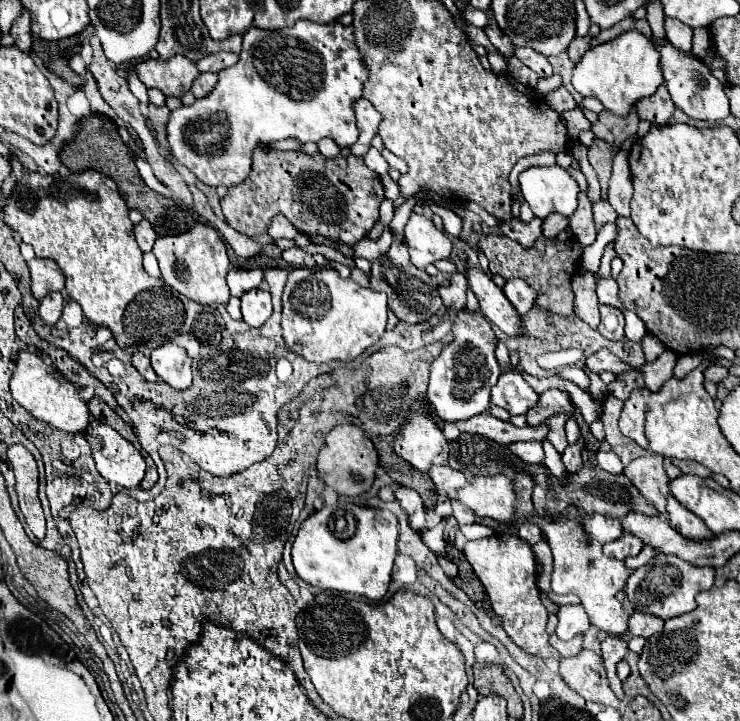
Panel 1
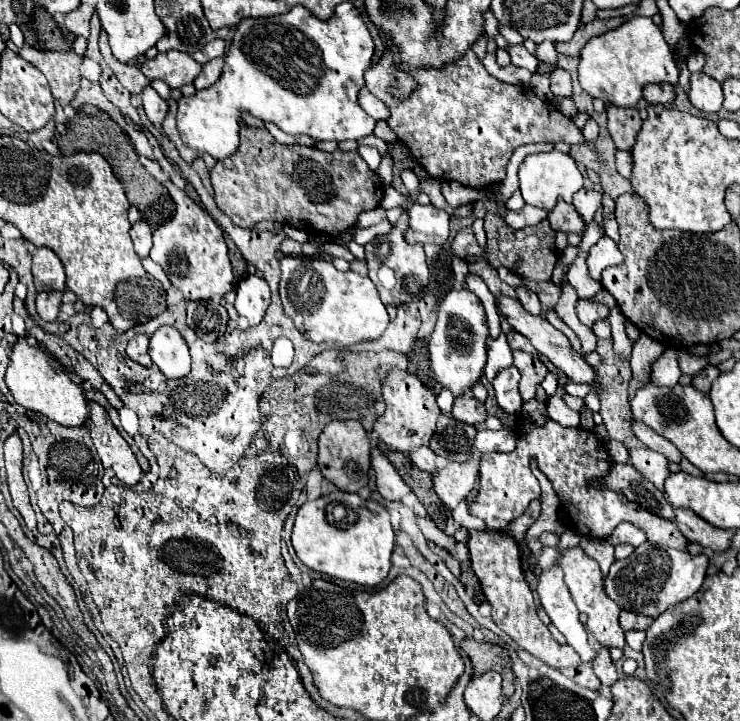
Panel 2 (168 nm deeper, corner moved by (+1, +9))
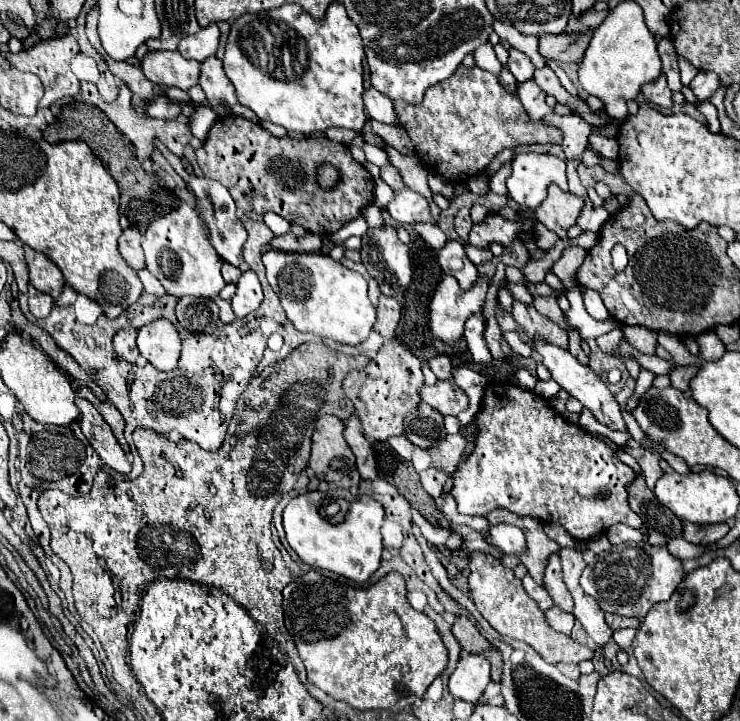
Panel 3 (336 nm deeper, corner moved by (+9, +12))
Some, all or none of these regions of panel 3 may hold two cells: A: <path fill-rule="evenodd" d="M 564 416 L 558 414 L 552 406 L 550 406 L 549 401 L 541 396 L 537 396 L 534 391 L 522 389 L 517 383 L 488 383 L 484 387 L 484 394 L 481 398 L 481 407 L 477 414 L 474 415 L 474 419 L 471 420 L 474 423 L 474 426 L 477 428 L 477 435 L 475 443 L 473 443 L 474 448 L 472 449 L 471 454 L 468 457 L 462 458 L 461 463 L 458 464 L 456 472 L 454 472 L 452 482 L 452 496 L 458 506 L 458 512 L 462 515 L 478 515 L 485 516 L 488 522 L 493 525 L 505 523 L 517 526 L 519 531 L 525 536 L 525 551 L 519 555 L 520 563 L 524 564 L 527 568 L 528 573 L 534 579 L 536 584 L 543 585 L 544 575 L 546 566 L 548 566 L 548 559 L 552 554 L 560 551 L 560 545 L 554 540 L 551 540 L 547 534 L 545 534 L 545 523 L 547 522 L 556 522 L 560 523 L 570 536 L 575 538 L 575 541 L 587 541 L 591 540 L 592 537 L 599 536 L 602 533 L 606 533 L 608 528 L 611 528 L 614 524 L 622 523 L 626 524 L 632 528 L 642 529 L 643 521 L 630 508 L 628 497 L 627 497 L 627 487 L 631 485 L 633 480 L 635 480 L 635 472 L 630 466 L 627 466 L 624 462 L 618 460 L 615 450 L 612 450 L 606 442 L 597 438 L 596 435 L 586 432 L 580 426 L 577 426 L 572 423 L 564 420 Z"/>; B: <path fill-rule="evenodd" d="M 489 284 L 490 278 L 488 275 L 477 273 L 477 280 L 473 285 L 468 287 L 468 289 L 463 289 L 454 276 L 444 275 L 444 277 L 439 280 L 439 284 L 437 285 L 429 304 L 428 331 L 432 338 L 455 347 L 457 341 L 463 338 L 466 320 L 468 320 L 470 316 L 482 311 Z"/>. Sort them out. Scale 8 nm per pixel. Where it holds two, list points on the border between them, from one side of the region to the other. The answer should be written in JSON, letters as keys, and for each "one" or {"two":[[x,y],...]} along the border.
{"A":{"two":[[485,517],[494,508],[505,508],[518,515],[535,517],[544,523]]},"B":"one"}

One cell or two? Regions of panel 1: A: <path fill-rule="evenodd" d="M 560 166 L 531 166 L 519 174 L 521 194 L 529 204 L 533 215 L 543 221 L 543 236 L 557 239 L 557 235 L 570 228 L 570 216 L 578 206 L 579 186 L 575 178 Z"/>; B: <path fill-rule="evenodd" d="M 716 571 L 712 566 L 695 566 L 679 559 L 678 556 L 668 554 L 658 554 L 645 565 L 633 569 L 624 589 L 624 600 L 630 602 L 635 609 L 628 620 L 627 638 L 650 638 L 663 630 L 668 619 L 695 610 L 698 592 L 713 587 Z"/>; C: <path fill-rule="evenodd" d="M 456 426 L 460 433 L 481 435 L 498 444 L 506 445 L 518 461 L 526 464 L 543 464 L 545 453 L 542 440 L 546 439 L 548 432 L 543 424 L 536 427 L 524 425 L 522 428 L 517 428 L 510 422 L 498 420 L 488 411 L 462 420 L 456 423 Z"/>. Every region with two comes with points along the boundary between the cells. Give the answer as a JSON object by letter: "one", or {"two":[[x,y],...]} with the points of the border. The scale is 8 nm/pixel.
{"A":{"two":[[569,217],[554,212],[542,220]]},"B":{"two":[[635,611],[656,615],[664,621]]},"C":{"two":[[541,441],[535,439],[517,440],[507,446]]}}

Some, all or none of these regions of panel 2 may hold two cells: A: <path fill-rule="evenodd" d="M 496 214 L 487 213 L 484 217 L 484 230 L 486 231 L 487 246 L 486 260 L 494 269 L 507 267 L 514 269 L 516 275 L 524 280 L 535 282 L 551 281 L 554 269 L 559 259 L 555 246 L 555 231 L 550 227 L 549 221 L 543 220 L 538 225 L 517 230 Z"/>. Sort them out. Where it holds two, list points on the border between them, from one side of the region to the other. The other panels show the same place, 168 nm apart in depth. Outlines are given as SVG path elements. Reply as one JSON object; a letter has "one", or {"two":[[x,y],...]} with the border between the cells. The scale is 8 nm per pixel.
{"A":"one"}

